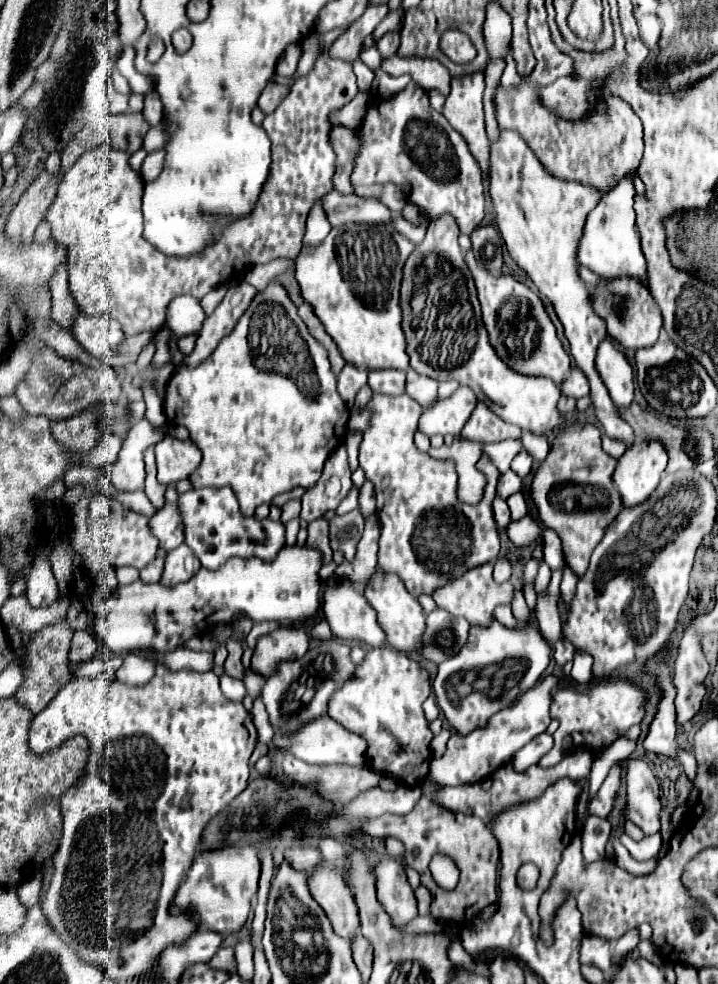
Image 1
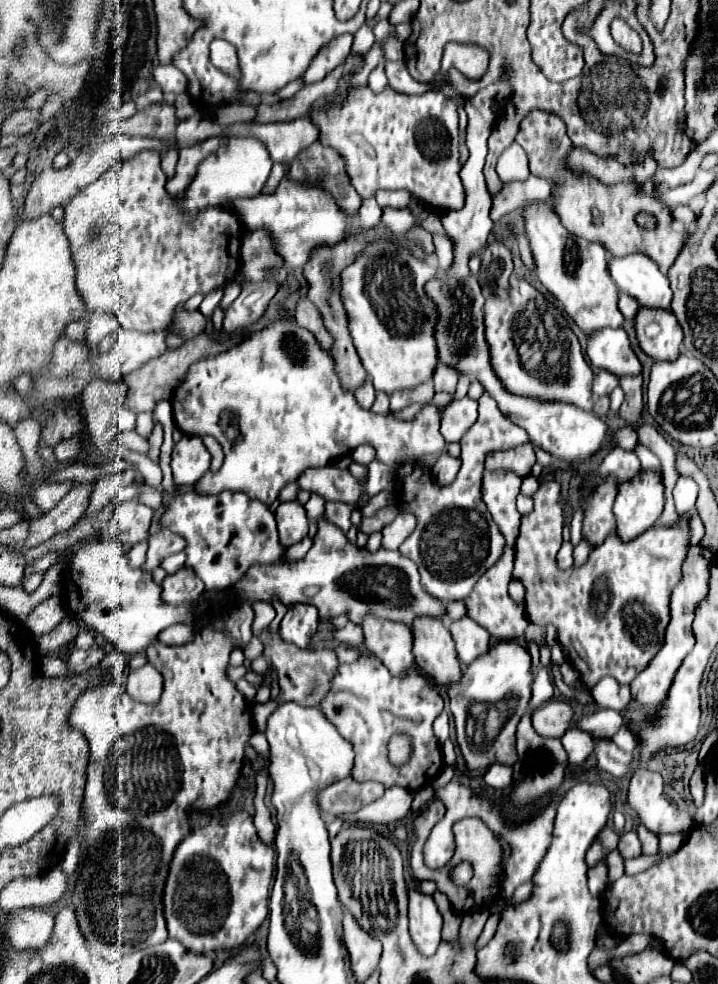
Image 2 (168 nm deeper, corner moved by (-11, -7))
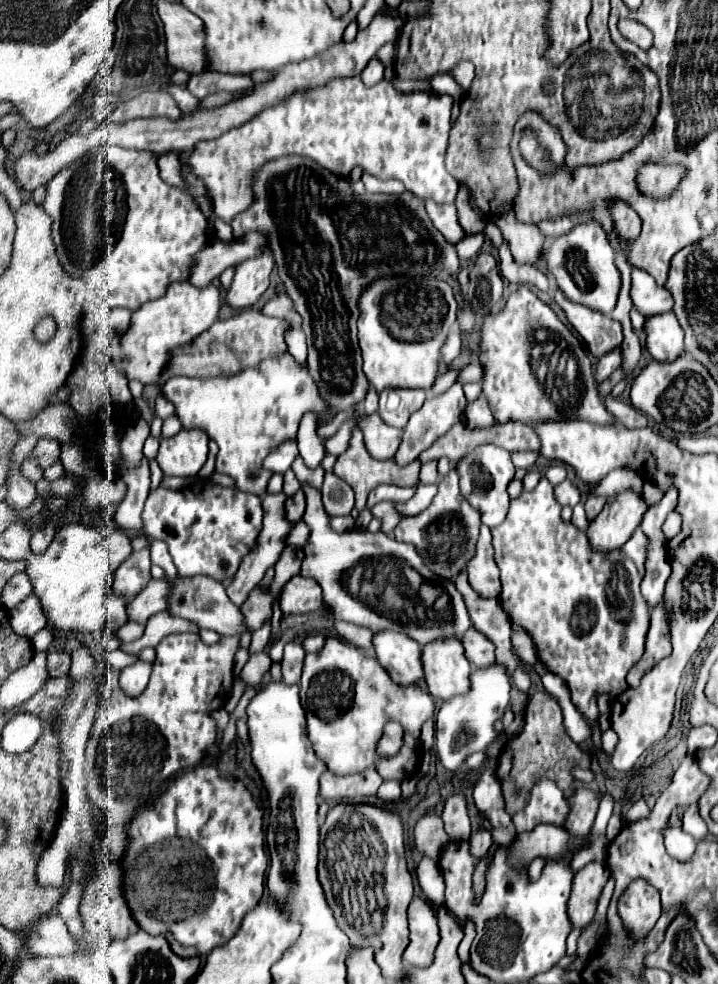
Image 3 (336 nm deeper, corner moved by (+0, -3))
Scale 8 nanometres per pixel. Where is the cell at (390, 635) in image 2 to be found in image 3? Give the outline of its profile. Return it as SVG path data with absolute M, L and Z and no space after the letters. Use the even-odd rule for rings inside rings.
M380 630L372 636L376 660L398 684L418 682L422 674L420 652L422 646L398 630Z

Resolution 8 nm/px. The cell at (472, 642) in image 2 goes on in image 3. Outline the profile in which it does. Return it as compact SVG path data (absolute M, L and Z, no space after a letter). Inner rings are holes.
M468 628L462 638L460 638L462 646L464 646L464 654L466 658L470 660L472 666L476 668L482 668L482 666L490 666L496 662L496 656L494 656L494 644L478 630L474 628Z

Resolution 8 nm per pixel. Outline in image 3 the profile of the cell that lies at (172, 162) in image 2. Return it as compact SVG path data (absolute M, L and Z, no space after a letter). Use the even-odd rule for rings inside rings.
M166 152L158 158L158 166L160 166L160 176L166 184L172 184L180 190L184 190L186 182L182 178L182 162L180 162L180 154L178 152Z

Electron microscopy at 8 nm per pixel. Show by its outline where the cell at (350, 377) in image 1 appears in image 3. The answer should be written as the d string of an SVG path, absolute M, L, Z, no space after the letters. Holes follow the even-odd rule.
M352 419L346 420L338 431L326 441L326 452L336 457L343 453L348 447L348 442L352 436L353 430L354 421Z

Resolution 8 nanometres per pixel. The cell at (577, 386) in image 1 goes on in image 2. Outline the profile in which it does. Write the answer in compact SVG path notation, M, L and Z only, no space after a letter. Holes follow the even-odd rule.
M601 370L593 380L593 394L605 396L605 394L611 394L611 390L617 386L619 386L619 378L613 378L613 374L609 374L607 370Z

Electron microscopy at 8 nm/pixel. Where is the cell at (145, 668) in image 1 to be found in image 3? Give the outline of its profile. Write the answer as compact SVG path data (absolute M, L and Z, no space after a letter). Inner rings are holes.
M134 662L134 664L130 664L128 668L124 668L120 672L120 688L128 696L138 696L148 684L150 670L152 670L152 664L148 664L148 662Z

